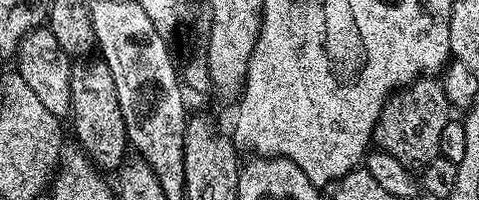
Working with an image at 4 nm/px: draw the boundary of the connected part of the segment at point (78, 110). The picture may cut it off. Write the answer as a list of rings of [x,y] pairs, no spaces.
[[[101,59],[95,62],[76,64],[71,74],[71,120],[75,125],[75,133],[82,152],[100,168],[116,170],[126,158],[129,151],[125,121],[122,118],[121,105],[117,98],[117,87],[113,73],[107,63]]]

